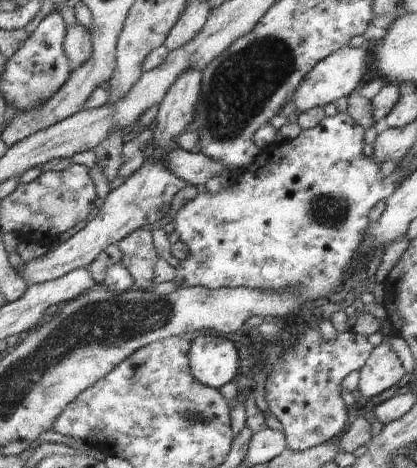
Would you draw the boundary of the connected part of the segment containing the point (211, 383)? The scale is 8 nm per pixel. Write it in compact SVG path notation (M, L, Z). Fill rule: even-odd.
M197 336L192 342L190 364L193 375L206 386L220 390L237 377L239 353L222 336Z

